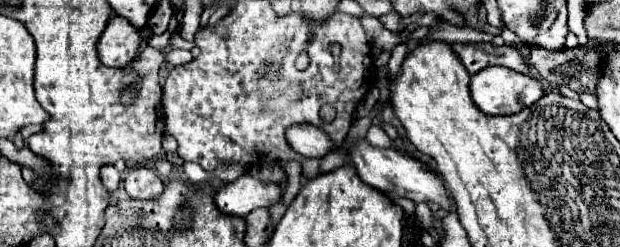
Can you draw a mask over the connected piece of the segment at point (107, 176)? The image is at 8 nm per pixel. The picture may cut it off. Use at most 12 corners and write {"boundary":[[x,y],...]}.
{"boundary":[[114,166],[102,168],[102,182],[114,192],[120,184],[120,172]]}

